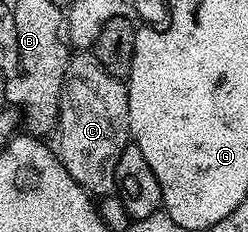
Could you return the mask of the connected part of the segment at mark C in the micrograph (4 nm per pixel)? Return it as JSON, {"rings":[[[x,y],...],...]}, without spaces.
{"rings":[[[92,51],[73,52],[62,76],[64,87],[60,90],[58,118],[60,162],[93,198],[111,197],[116,192],[118,159],[122,159],[122,151],[130,143],[127,84],[107,73]]]}

